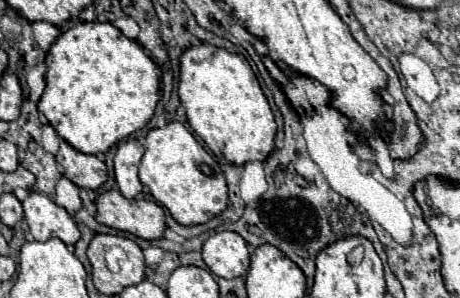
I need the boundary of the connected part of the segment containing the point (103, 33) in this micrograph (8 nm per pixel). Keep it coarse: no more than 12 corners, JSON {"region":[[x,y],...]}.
{"region":[[109,22],[49,48],[37,108],[83,154],[151,120],[161,70]]}

